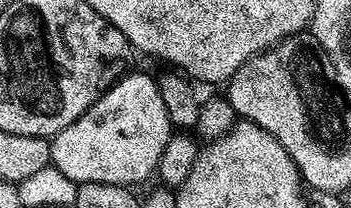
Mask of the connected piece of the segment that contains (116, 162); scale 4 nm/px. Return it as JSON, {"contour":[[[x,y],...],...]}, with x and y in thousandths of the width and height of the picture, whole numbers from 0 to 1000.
{"contour":[[[373,341],[308,418],[217,582],[197,591],[197,611],[142,663],[145,793],[174,822],[174,841],[208,861],[217,889],[322,880],[396,899],[427,832],[433,846],[450,817],[459,726],[470,726],[470,688],[481,688],[490,635],[493,606],[459,481],[450,385],[419,351]]]}

